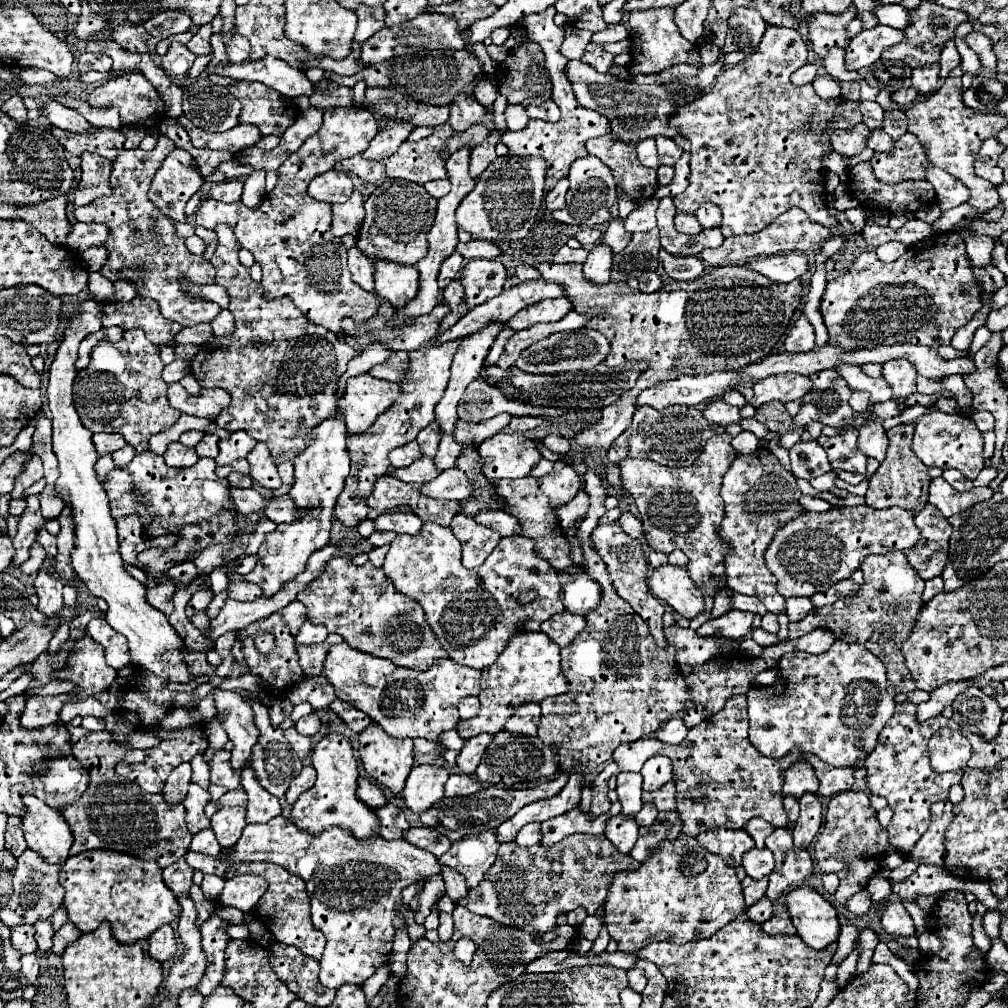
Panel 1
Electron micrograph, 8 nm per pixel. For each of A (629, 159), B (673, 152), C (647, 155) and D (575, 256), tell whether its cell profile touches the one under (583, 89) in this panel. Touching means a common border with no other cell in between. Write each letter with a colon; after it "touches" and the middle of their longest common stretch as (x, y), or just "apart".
A: touches (621, 141)
B: touches (663, 136)
C: touches (643, 139)
D: apart

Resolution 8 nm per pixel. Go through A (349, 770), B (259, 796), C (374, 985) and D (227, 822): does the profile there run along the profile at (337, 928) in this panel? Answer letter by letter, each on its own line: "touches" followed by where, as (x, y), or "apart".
A: touches (328, 829)
B: touches (264, 822)
C: touches (374, 972)
D: touches (240, 836)

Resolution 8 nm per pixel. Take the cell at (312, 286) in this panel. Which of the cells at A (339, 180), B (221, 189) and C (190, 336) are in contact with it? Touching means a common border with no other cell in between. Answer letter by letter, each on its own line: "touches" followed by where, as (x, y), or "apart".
A: touches (309, 185)
B: touches (221, 201)
C: apart

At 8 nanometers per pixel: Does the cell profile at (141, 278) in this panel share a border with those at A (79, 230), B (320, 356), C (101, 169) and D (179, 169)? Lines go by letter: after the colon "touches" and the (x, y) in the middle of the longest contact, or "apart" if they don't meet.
A: touches (99, 222)
B: touches (213, 268)
C: touches (105, 195)
D: touches (149, 187)

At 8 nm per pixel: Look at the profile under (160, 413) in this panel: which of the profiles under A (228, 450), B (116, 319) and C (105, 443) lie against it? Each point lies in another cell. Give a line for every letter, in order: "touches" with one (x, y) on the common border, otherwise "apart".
A: apart
B: touches (145, 335)
C: touches (113, 432)

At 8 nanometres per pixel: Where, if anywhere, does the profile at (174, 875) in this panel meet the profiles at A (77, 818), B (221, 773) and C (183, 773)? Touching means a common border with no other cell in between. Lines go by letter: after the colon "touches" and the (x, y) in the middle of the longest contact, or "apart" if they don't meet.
A: touches (174, 862)
B: apart
C: apart

